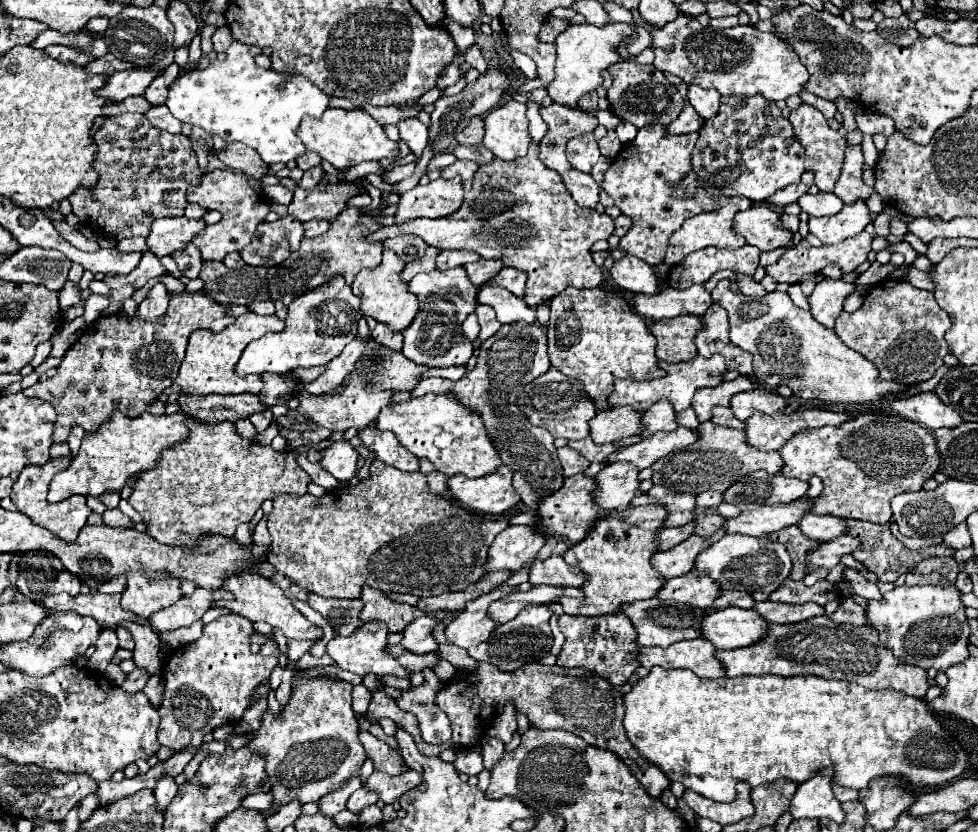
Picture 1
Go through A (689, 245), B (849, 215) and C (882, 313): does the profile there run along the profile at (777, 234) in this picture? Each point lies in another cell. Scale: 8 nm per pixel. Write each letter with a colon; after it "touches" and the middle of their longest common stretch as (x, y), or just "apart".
A: touches (736, 231)
B: apart
C: apart

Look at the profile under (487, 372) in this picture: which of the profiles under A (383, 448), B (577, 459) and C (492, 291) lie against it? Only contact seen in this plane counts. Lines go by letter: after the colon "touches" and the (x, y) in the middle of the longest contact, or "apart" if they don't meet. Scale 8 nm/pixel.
A: apart
B: touches (560, 463)
C: touches (520, 322)

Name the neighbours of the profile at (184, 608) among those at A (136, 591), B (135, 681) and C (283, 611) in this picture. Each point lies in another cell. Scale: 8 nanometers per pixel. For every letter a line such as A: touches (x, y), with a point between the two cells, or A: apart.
A: touches (165, 607)
B: apart
C: touches (226, 599)

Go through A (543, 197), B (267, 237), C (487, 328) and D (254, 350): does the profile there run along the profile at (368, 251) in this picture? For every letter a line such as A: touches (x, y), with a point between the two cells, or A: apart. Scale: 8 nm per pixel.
A: touches (373, 240)
B: touches (289, 255)
C: apart
D: touches (321, 285)

